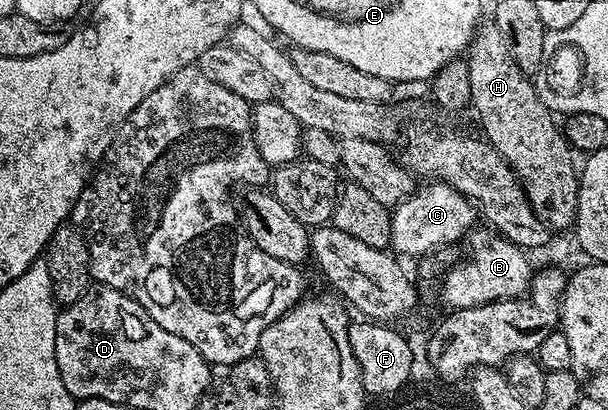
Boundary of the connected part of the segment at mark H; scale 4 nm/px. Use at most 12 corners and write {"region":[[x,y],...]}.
{"region":[[507,36],[469,41],[471,110],[536,219],[577,221],[574,151]]}

